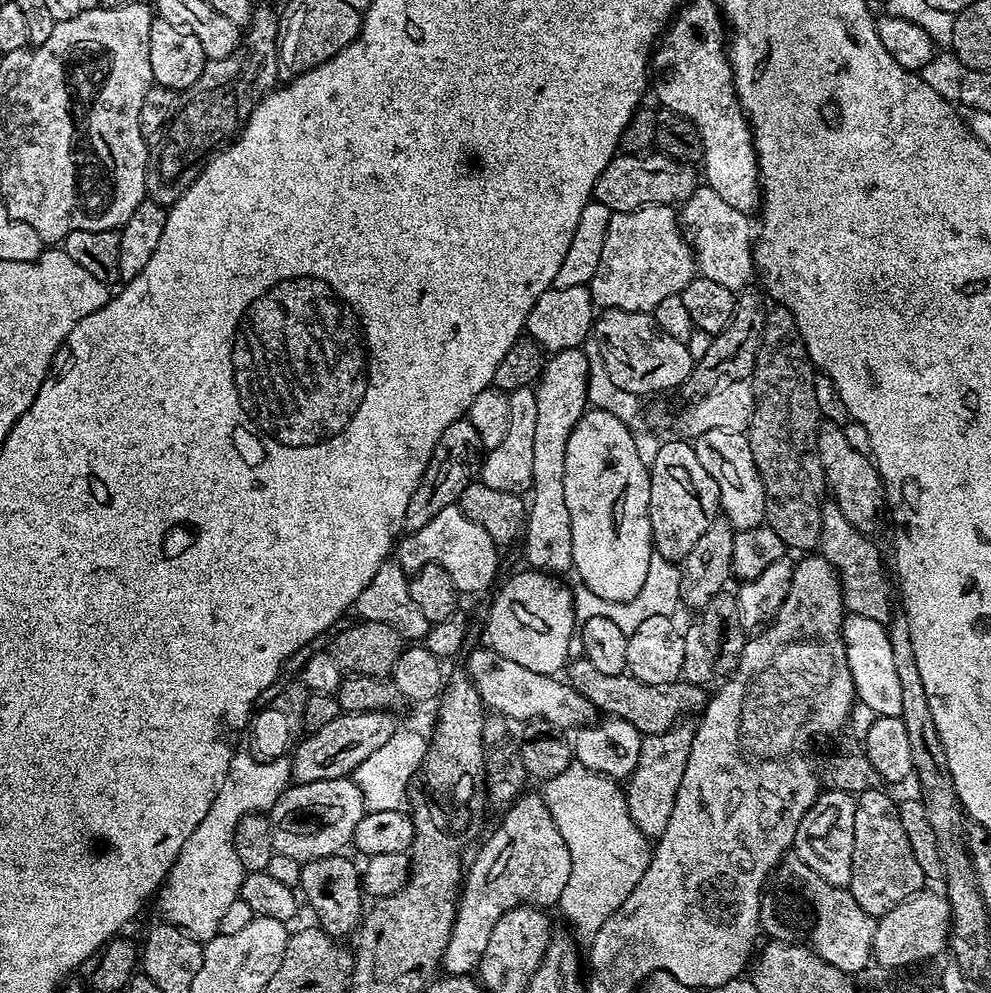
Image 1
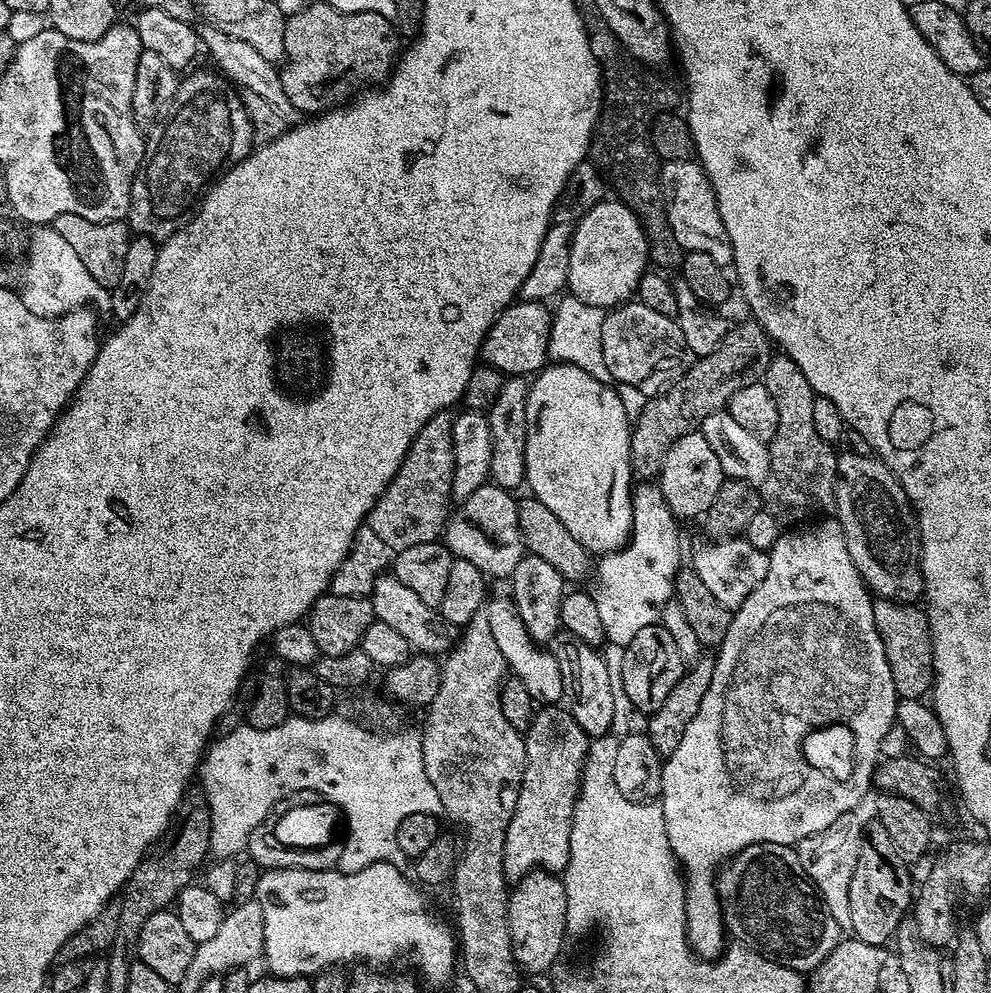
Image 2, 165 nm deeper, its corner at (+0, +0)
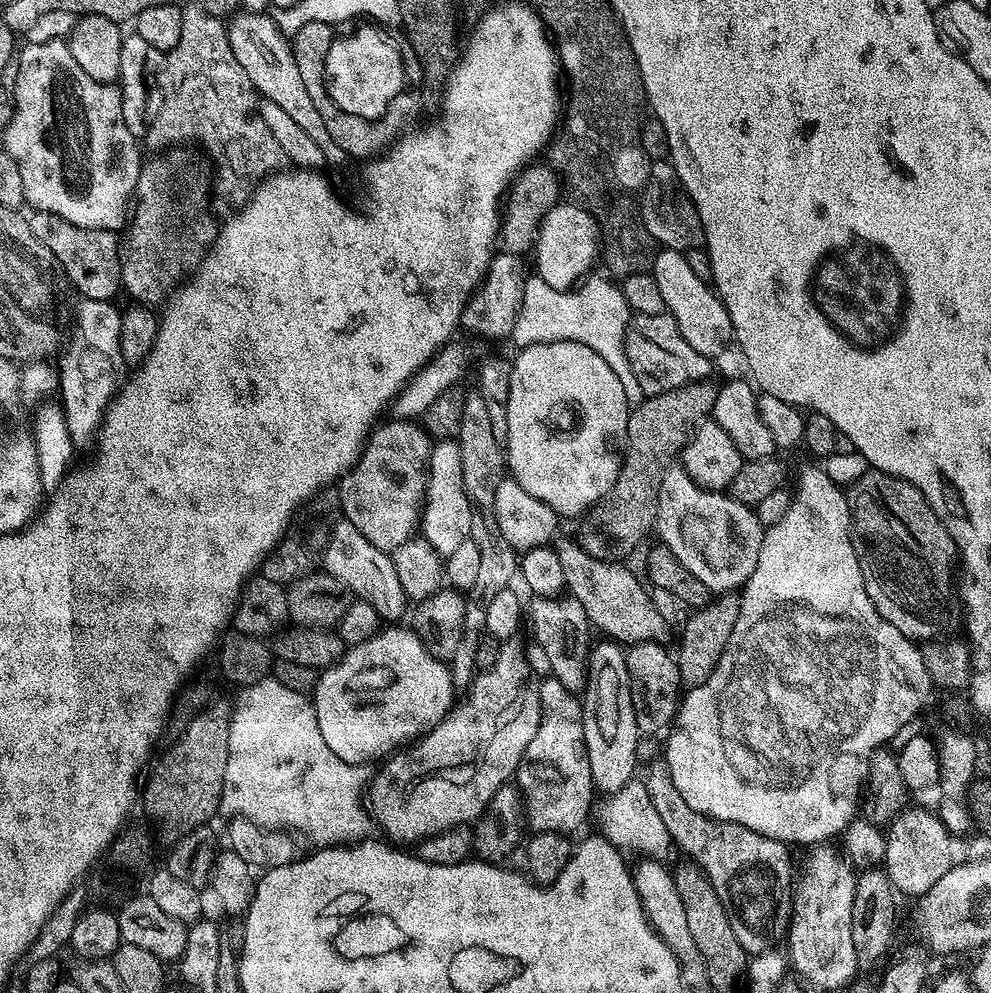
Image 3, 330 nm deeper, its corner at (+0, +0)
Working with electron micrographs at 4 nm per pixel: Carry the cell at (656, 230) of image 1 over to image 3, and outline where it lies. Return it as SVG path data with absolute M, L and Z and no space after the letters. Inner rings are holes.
M561 202L552 207L550 214L546 214L540 227L540 237L536 240L534 249L534 272L539 280L546 282L546 286L554 286L554 290L566 292L573 289L592 270L592 263L595 260L597 263L601 252L600 225L596 219L575 202Z

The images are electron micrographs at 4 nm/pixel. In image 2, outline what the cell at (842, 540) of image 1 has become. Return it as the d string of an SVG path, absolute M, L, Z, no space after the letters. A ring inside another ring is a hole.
M877 599L874 603L874 626L878 626L878 634L886 650L886 662L890 662L897 697L901 701L923 701L931 693L936 679L936 672L932 669L934 654L927 611L913 604Z

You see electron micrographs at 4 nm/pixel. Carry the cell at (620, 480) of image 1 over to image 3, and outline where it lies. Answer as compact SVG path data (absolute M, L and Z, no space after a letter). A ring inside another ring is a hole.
M542 342L541 344L531 344L519 349L515 353L516 360L511 361L512 373L510 374L510 398L506 406L506 426L508 427L508 438L506 441L506 468L510 473L511 479L526 490L526 494L534 494L538 502L546 502L550 510L556 512L557 517L564 516L583 517L588 509L600 500L605 499L611 493L614 482L620 473L621 453L612 445L612 436L627 437L628 434L628 413L630 405L626 402L626 390L622 390L622 382L618 382L618 374L590 350L590 346L582 346L582 342Z

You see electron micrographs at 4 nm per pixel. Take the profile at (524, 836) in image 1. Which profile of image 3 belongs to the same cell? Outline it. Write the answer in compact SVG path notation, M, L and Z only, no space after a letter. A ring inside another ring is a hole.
M555 678L539 681L540 721L538 734L530 738L524 760L514 780L522 797L522 812L533 833L563 832L572 834L584 824L592 808L594 785L590 758L584 741L584 710L577 693L566 690Z

